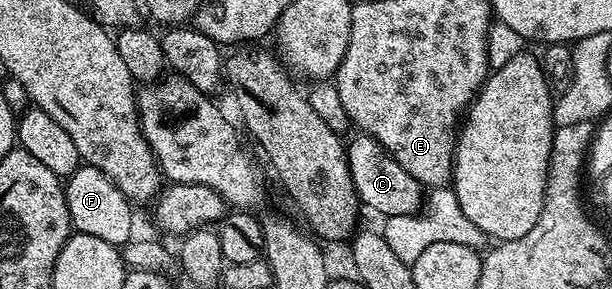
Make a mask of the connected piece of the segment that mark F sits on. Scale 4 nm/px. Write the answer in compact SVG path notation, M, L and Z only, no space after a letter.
M79 166L72 175L66 176L65 190L71 225L78 234L101 237L101 241L109 241L118 248L131 242L131 230L135 227L135 219L131 216L132 200L126 199L114 181L105 173L101 173L101 169Z

